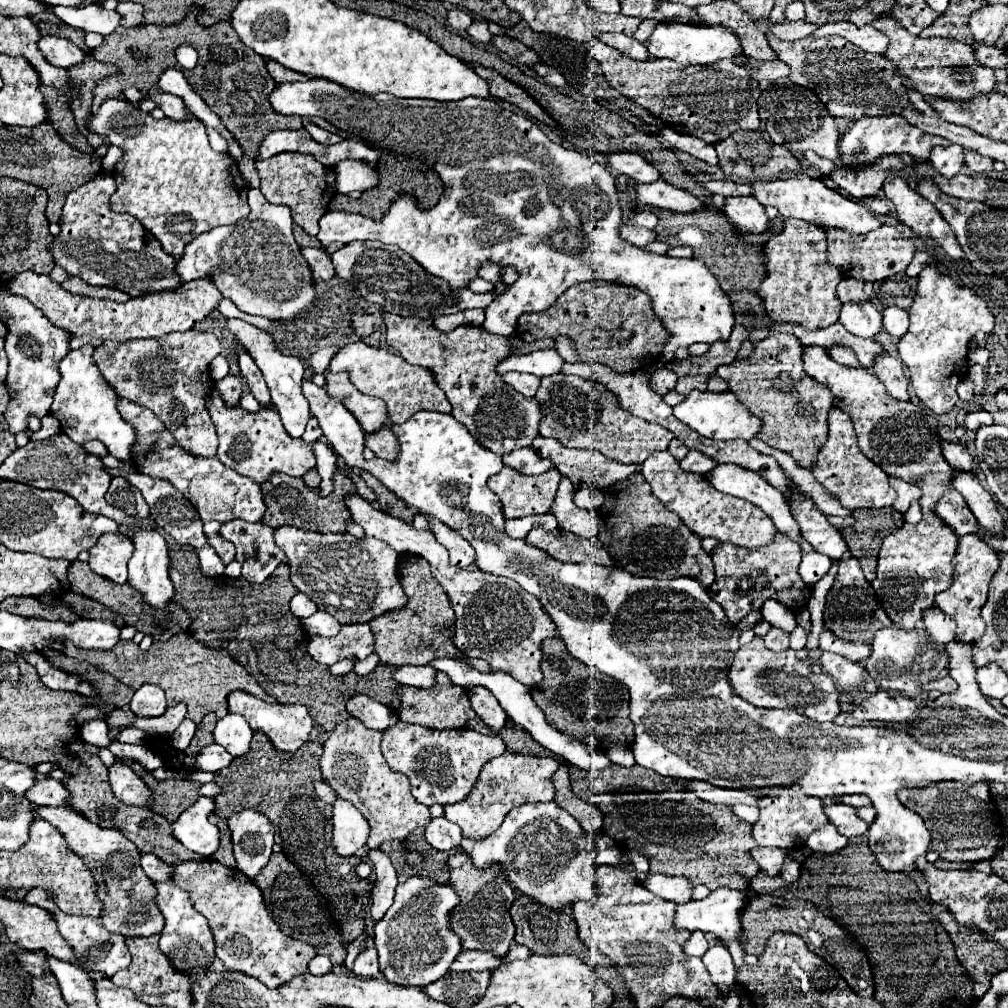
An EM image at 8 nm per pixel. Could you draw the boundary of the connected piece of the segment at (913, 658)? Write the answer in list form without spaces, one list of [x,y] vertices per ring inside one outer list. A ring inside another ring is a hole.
[[[886,626],[876,632],[872,638],[872,652],[864,668],[874,678],[874,682],[888,692],[900,692],[904,696],[918,696],[922,692],[922,684],[936,680],[936,676],[948,666],[948,652],[944,644],[938,644],[920,630],[904,630],[902,626]]]

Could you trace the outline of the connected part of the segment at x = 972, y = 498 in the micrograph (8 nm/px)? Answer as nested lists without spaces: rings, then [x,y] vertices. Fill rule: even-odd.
[[[956,470],[956,478],[954,478],[952,486],[964,496],[968,508],[972,510],[972,514],[976,516],[976,520],[978,520],[978,524],[982,528],[986,528],[992,534],[1002,534],[1004,520],[1002,520],[1002,516],[1000,516],[1000,512],[996,508],[996,502],[982,488],[980,480],[974,474]]]

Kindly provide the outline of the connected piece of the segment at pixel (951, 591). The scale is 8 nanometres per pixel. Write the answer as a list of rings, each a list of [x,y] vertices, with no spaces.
[[[966,534],[960,538],[962,542],[958,544],[956,550],[956,558],[954,558],[954,580],[952,586],[940,594],[936,594],[934,604],[948,616],[952,616],[958,622],[956,628],[956,638],[958,642],[966,642],[966,644],[974,644],[976,640],[982,638],[984,634],[984,620],[980,618],[980,610],[988,598],[988,584],[992,580],[992,576],[996,574],[996,570],[1000,568],[1000,558],[998,554],[984,544],[976,534]]]

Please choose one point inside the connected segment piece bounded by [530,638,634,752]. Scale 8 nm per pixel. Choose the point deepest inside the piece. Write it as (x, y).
(578, 700)

